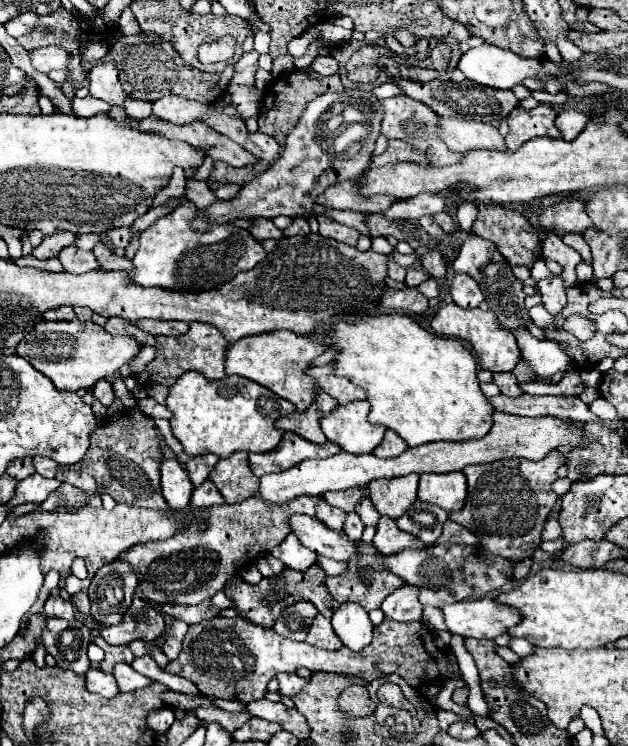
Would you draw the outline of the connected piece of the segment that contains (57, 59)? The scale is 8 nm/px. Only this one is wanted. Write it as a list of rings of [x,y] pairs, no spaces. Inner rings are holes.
[[[43,46],[31,52],[31,62],[35,70],[45,72],[45,74],[49,74],[51,70],[67,72],[69,60],[71,60],[71,54],[61,46]]]

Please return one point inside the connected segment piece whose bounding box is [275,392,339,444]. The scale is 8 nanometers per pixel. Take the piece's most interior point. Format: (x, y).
(306, 425)

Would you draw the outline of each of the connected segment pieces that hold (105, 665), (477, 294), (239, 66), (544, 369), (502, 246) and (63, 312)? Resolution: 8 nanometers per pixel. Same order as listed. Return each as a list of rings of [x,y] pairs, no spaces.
[[[101,636],[95,638],[95,644],[105,650],[105,658],[103,658],[103,662],[99,664],[103,672],[113,672],[113,664],[115,664],[115,662],[131,664],[131,660],[133,660],[133,652],[129,650],[129,646],[113,646],[113,644],[109,644],[105,638],[101,638]]]
[[[457,272],[453,276],[449,292],[451,292],[453,302],[461,308],[477,308],[485,300],[477,282],[471,276],[465,276],[463,272]]]
[[[249,52],[249,54],[243,54],[241,60],[235,64],[235,76],[233,76],[233,84],[237,86],[253,86],[253,80],[255,80],[255,72],[257,72],[257,58],[259,58],[259,52]]]
[[[527,328],[515,330],[515,338],[523,354],[523,362],[531,368],[531,372],[539,380],[551,378],[571,368],[571,360],[565,356],[565,352],[557,342],[537,340]]]
[[[487,204],[487,214],[483,220],[481,214],[477,216],[473,234],[495,242],[509,264],[523,266],[531,264],[533,252],[537,252],[541,242],[535,226],[531,226],[519,212],[499,204]]]
[[[61,306],[61,308],[55,308],[55,310],[49,310],[43,314],[43,320],[49,320],[49,322],[55,322],[55,320],[73,320],[75,318],[75,312],[71,306]]]

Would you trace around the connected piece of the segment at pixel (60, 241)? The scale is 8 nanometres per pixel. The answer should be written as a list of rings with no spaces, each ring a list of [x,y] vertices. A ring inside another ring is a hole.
[[[73,232],[51,234],[51,236],[45,236],[45,240],[37,248],[33,248],[33,254],[37,258],[55,258],[61,252],[61,248],[75,244],[75,240],[77,240],[77,234]]]

